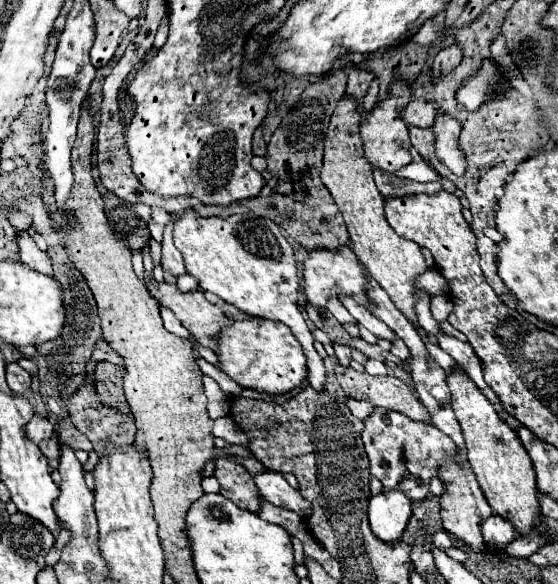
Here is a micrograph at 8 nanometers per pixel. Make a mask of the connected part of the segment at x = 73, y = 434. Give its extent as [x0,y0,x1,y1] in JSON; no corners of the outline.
[55,418,93,452]

